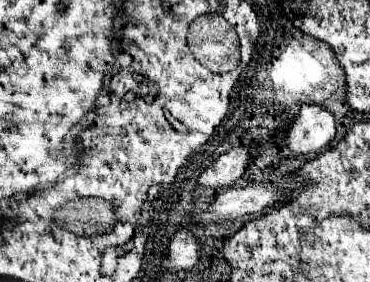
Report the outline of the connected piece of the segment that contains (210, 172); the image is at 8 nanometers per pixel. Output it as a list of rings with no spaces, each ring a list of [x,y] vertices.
[[[245,147],[231,149],[231,151],[223,153],[215,163],[211,163],[201,173],[197,183],[201,187],[213,187],[213,189],[229,187],[245,173],[247,163],[249,163],[249,153],[247,153]]]

